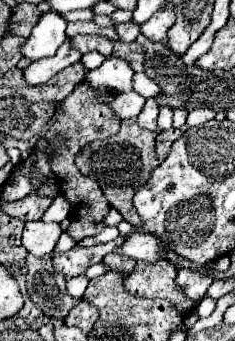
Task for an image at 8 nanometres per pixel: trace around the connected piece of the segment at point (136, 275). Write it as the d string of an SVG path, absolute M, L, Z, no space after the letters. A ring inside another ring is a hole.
M163 260L163 262L137 262L135 270L125 278L125 286L129 294L143 296L143 298L167 298L179 312L189 312L197 306L197 302L183 296L181 290L173 286L177 272L175 268Z

